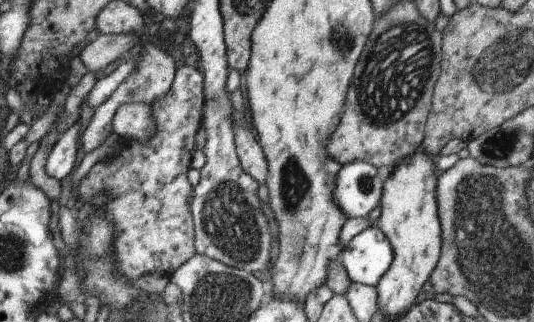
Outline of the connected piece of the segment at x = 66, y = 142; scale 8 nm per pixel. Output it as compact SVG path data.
M79 121L62 133L49 154L50 159L45 168L50 177L62 180L74 170L78 162L78 152L83 148L84 133L85 128Z

